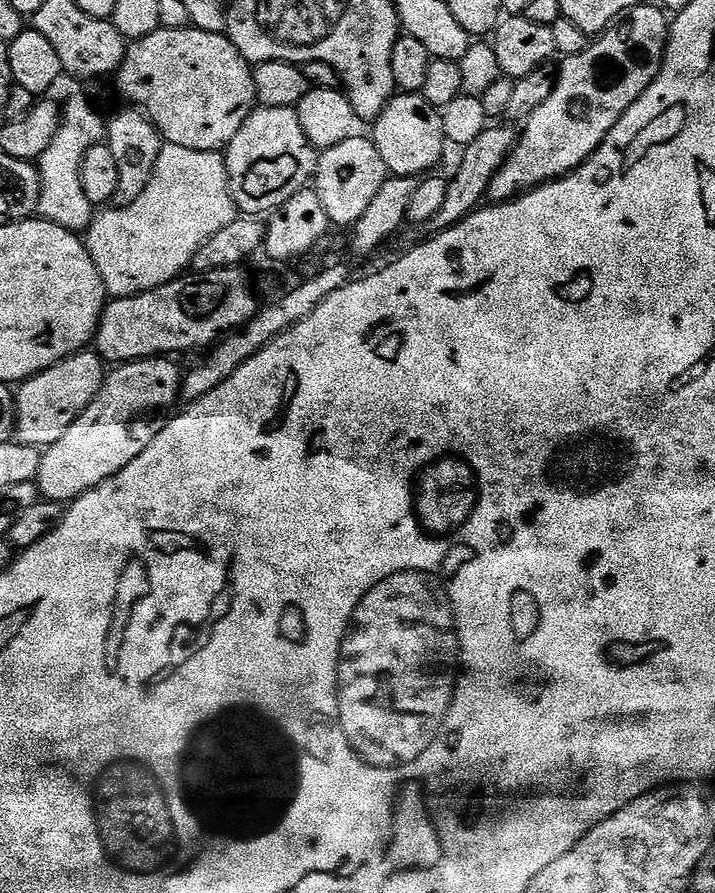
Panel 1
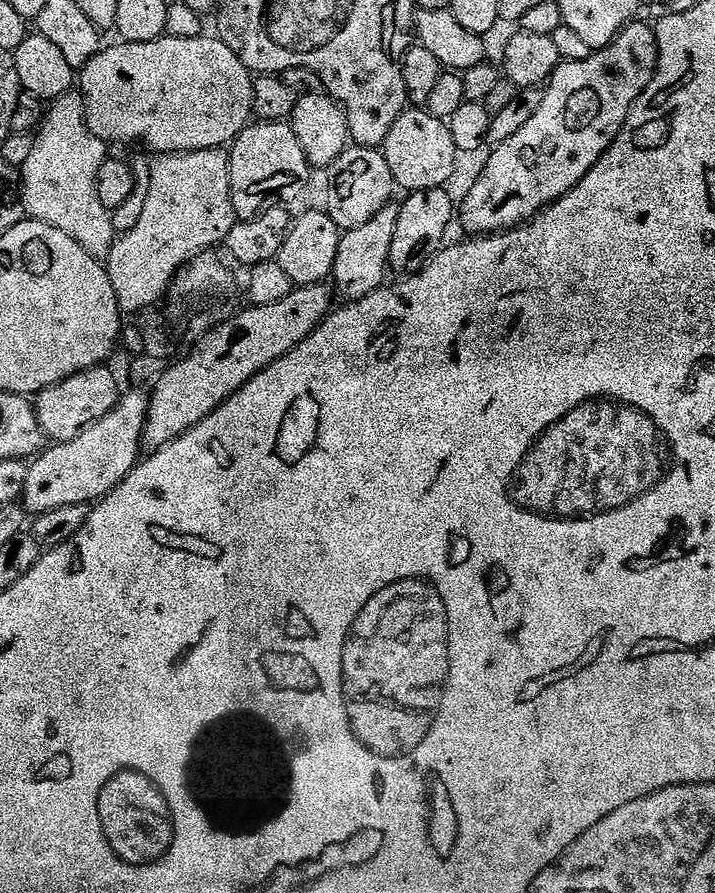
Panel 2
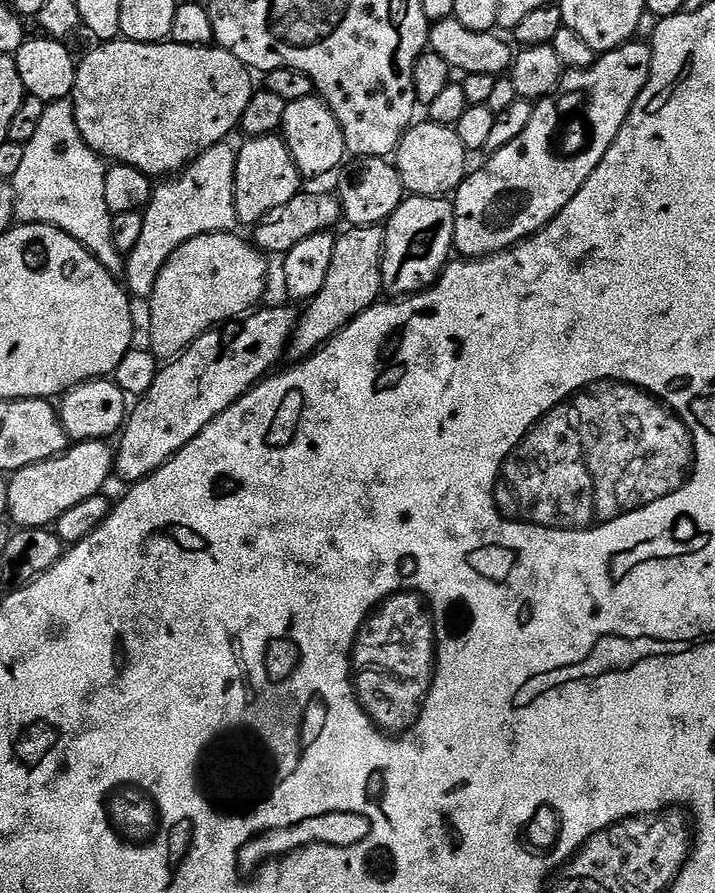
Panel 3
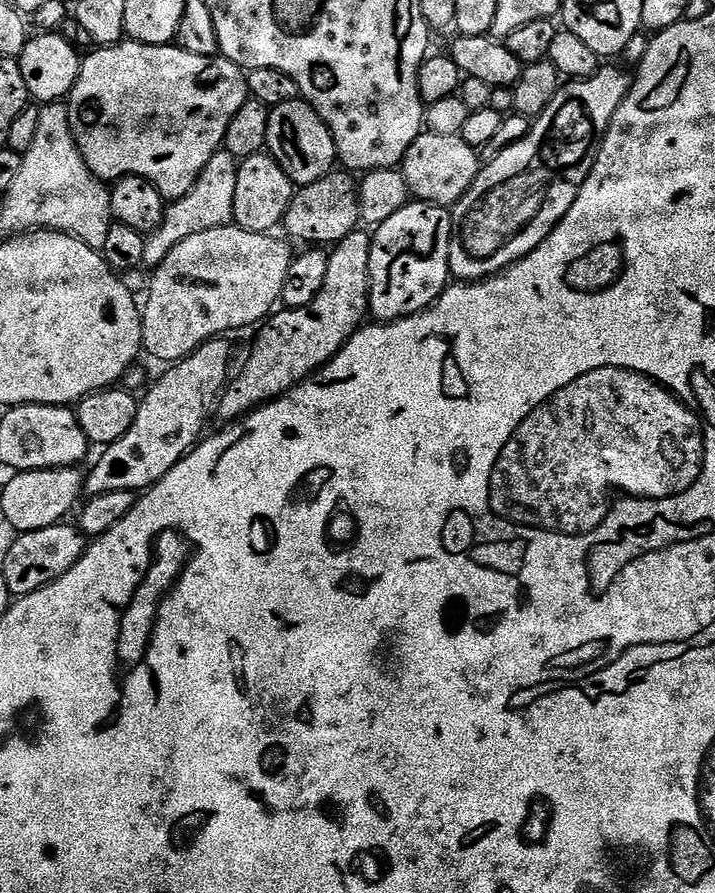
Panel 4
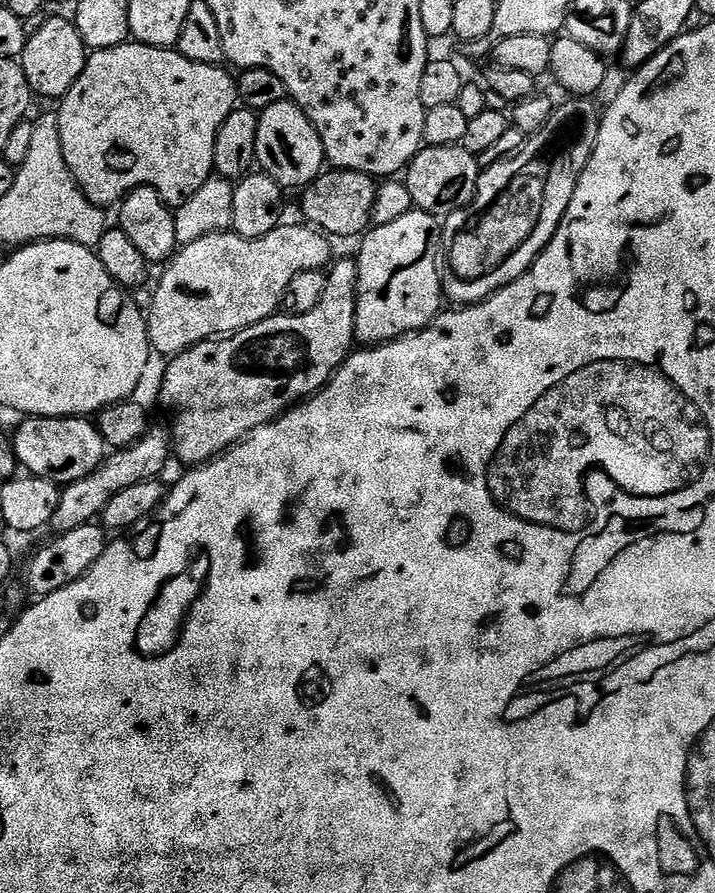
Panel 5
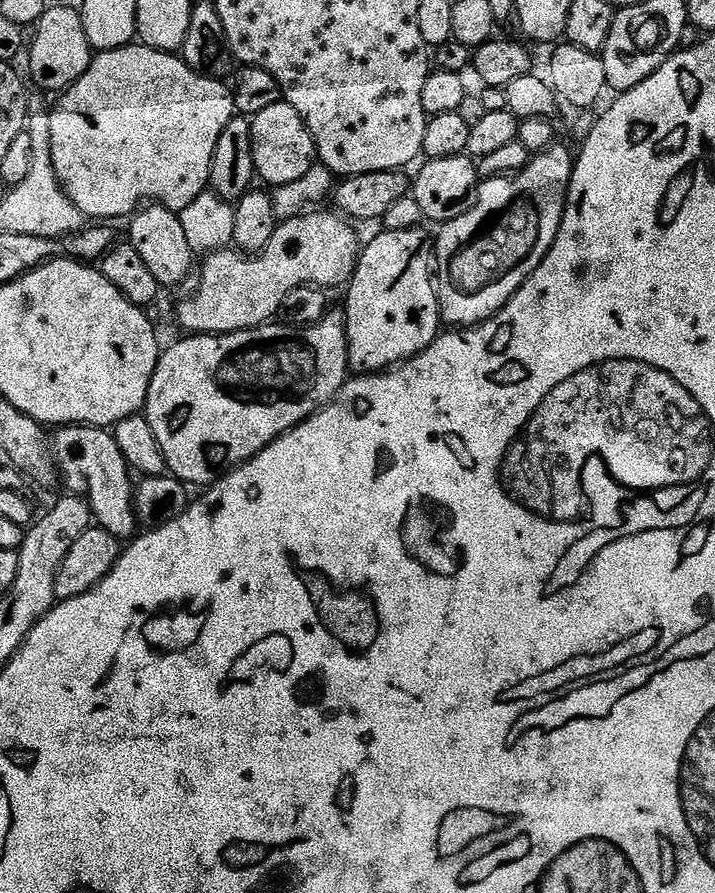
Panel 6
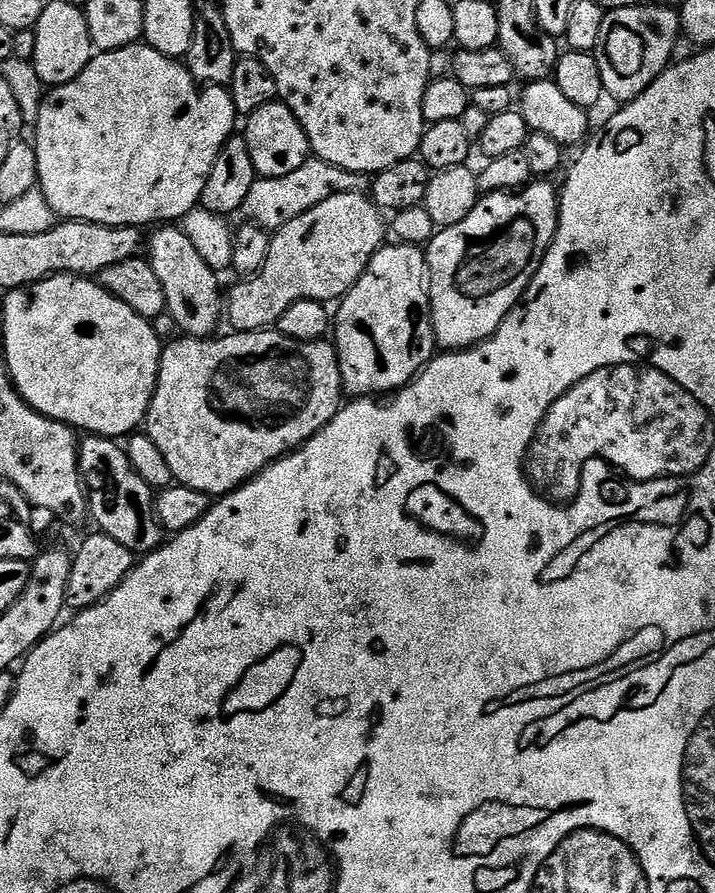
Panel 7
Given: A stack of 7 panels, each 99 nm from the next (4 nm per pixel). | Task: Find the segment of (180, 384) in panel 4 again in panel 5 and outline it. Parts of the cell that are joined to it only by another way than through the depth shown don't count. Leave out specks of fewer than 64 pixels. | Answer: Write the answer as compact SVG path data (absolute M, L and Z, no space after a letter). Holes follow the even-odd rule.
M152 426L137 444L132 444L129 448L117 448L111 454L105 455L104 461L89 476L73 484L63 485L58 510L54 510L50 525L51 531L56 534L69 532L103 517L106 502L110 502L114 494L119 494L130 486L138 486L138 482L143 480L157 479L161 475L160 471L168 464L168 456L170 460L173 452L169 429Z

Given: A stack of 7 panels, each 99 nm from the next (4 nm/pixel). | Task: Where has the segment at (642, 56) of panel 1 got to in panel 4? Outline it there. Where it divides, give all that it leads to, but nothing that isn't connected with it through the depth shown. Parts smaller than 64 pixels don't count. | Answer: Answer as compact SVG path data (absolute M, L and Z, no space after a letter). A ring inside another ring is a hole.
M604 66L597 67L595 74L587 76L584 80L569 79L567 83L561 86L554 94L550 106L546 106L546 110L542 110L542 114L532 120L532 129L526 134L526 138L514 142L514 146L506 146L506 150L502 150L502 154L498 154L498 158L494 158L494 162L484 164L483 167L481 167L468 193L466 193L451 209L452 241L450 242L450 262L448 263L448 271L457 281L479 282L487 280L488 277L496 275L496 273L502 271L503 268L508 268L511 264L517 264L523 256L531 254L531 252L556 229L560 219L570 210L570 206L574 206L574 202L580 193L580 187L586 182L586 178L590 174L590 170L596 161L596 149L600 147L600 142L603 140L606 130L610 126L610 122L618 110L618 106L622 106L626 94L631 90L632 81L633 77L626 69L604 68Z

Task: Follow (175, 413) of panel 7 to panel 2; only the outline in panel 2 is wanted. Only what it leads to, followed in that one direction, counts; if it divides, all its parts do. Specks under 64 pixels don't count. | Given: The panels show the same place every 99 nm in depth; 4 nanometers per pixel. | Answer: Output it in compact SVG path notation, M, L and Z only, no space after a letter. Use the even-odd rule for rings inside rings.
M389 202L382 210L378 210L378 214L374 214L374 218L370 218L370 222L341 235L338 258L334 258L330 280L335 291L345 296L345 301L351 302L369 296L385 283L384 268L386 272L389 267L390 246L394 242L394 230L398 228L399 213L400 204Z

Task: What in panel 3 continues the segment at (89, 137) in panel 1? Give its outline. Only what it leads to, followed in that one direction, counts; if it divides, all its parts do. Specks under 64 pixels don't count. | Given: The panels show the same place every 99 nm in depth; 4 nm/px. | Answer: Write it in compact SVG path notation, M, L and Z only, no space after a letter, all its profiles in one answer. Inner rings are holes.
M71 99L54 100L45 103L42 118L38 121L38 131L34 138L30 138L30 142L24 145L18 174L12 176L10 183L14 190L15 219L19 223L45 224L70 234L70 238L77 240L93 258L106 266L110 275L120 278L124 274L125 257L118 250L114 250L114 237L110 231L113 214L110 206L106 206L107 173L105 161L96 155L78 130Z

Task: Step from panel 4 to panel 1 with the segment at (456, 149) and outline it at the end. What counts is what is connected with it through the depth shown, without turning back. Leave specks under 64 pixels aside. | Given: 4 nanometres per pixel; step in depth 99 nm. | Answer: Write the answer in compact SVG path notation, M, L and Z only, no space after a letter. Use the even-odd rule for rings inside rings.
M397 94L371 125L372 145L382 154L382 162L393 176L423 177L444 156L444 117L441 109L426 102L420 94Z

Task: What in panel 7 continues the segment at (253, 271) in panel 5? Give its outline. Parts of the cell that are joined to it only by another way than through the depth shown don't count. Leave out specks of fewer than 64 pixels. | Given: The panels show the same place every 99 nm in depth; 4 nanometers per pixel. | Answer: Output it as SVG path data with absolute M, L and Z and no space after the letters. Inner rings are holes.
M365 193L334 194L277 229L266 266L226 292L226 320L237 332L262 332L279 325L282 314L299 300L339 301L358 282L370 258L385 243L386 220Z

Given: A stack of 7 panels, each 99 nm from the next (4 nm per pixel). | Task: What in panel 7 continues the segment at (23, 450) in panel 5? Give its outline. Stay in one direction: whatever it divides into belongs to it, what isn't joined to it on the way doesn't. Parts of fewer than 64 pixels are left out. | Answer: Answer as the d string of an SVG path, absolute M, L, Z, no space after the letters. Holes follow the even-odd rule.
M85 435L79 441L80 479L86 489L86 508L95 527L105 532L114 542L122 542L133 554L147 554L159 548L166 539L163 526L156 517L154 489L130 466L130 458L115 439Z

